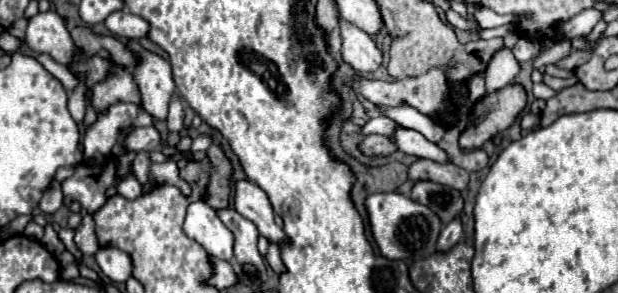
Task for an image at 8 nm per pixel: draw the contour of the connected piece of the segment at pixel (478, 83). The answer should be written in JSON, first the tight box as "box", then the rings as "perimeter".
{"box":[468,72,485,103],"perimeter":[[[485,72],[474,75],[468,82],[469,98],[473,103],[485,96]]]}

